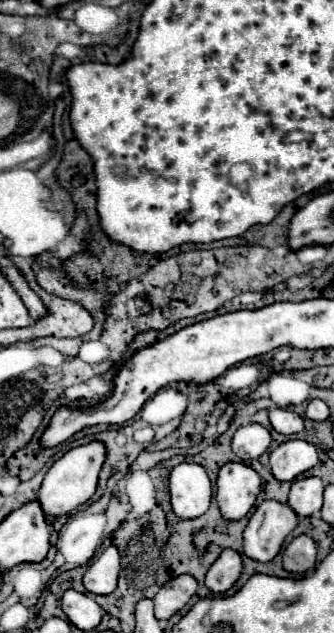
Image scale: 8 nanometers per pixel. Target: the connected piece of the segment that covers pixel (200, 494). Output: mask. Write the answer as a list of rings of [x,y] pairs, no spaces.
[[[180,463],[170,473],[170,503],[180,519],[196,519],[210,507],[212,487],[204,467]]]

